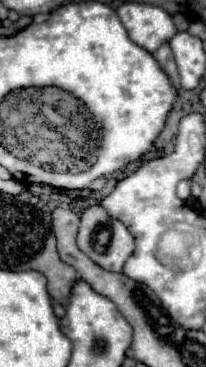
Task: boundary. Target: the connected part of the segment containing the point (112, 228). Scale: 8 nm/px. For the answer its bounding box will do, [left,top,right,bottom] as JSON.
[77,205,135,273]

